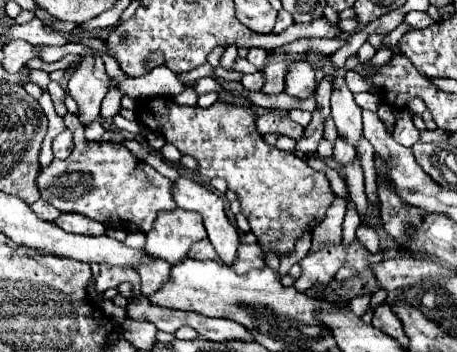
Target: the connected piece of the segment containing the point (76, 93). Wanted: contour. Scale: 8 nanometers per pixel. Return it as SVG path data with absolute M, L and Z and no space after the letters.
M81 56L75 72L69 78L69 94L79 106L77 118L83 126L99 120L99 110L105 94L109 92L111 78L105 72L103 60L93 56Z

